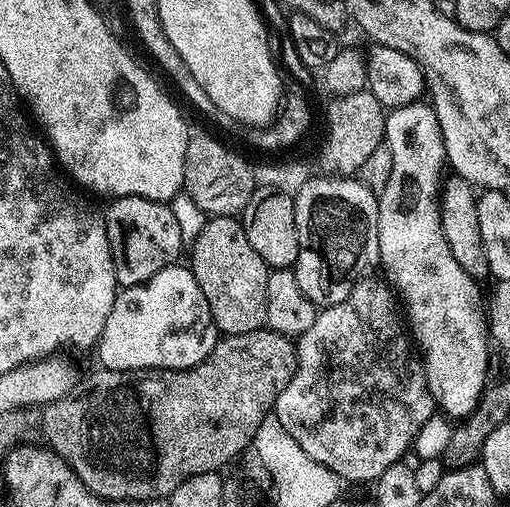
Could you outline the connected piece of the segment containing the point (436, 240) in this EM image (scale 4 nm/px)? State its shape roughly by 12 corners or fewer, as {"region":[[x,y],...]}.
{"region":[[423,100],[394,107],[377,196],[379,266],[405,307],[436,407],[489,385],[478,281],[453,260],[447,152]]}

